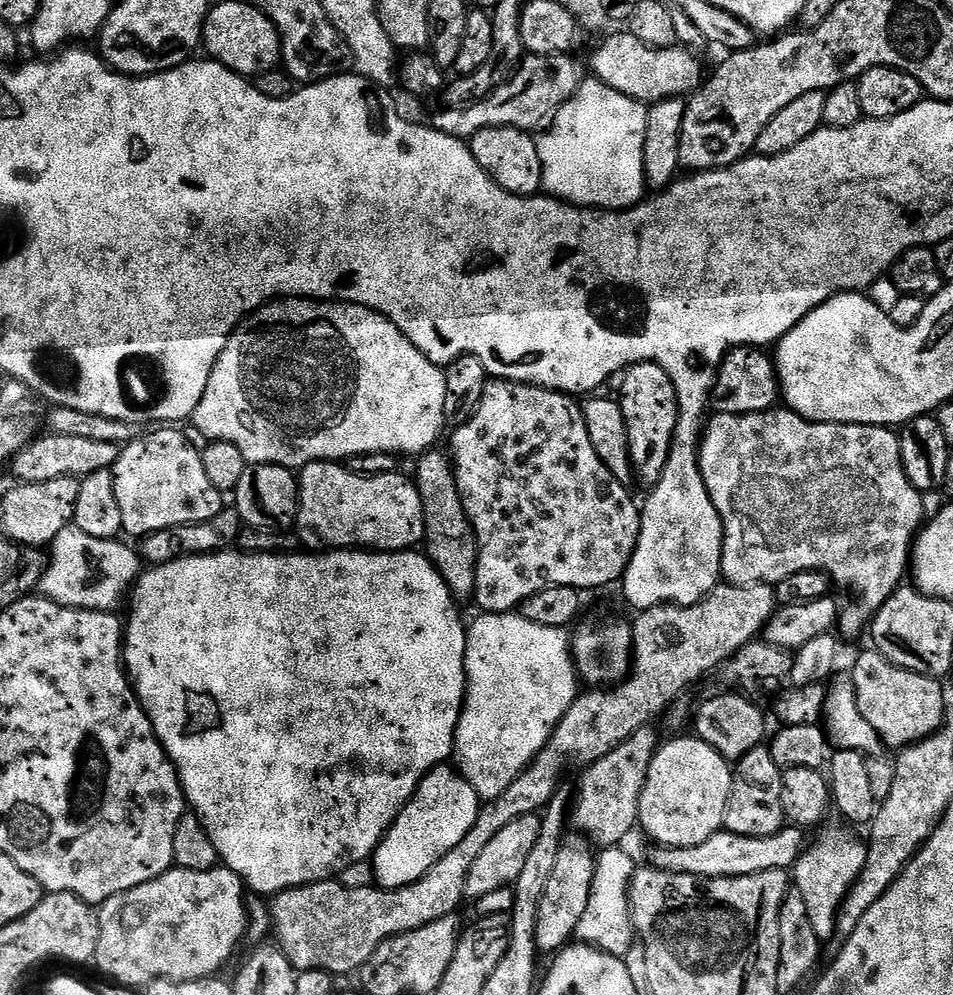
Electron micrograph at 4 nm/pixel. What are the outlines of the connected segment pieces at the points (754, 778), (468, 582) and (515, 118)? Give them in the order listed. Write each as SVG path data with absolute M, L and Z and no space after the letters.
M761 746L750 750L745 757L734 764L732 789L724 815L724 828L734 834L762 838L778 834L786 827L782 806L782 782L784 772L774 762L772 749Z
M429 450L417 459L420 461L416 464L416 476L414 475L414 483L424 507L422 548L438 574L442 574L453 596L472 598L476 595L476 563L480 560L480 551L476 545L472 523L458 494L456 471L452 469L452 461L445 453L443 456L436 451Z
M572 54L525 55L516 71L501 88L496 88L484 100L477 100L476 103L463 108L441 107L441 112L430 120L431 127L437 128L442 134L448 134L450 138L458 138L465 142L471 141L472 136L478 134L478 130L486 130L490 126L510 126L520 128L523 132L535 133L543 129L559 112L560 107L579 90L586 73L580 69L576 58Z

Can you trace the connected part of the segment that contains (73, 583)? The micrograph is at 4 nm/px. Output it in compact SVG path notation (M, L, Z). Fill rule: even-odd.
M69 526L54 538L50 545L50 555L46 560L44 579L42 581L42 595L55 604L67 608L85 608L91 612L110 612L119 609L120 599L129 595L130 589L142 575L142 557L135 547L127 548L123 539L103 540L90 538L83 530Z

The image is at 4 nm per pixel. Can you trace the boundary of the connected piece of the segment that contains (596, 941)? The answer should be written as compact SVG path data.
M624 846L606 848L595 857L596 873L593 885L590 886L589 905L575 933L577 941L621 958L626 956L638 940L636 927L632 924L632 904L628 901L628 891L632 889L632 879L638 871L638 863L626 849Z

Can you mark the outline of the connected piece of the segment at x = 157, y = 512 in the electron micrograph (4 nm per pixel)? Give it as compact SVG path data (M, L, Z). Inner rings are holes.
M160 426L155 429L157 432L145 431L121 447L120 457L110 469L114 478L114 494L118 498L118 507L122 509L125 537L143 538L158 530L206 522L226 506L225 497L216 489L214 482L210 482L206 466L202 466L201 449L195 448L178 429L176 426Z

